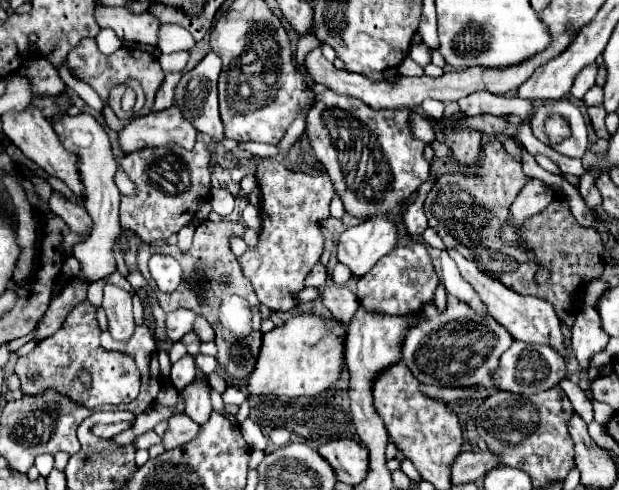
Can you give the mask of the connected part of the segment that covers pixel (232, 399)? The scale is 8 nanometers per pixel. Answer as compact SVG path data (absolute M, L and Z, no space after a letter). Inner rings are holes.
M226 388L226 392L222 394L222 400L224 400L224 404L236 404L236 406L240 406L246 400L246 396L238 388Z

